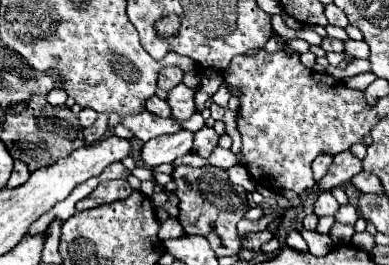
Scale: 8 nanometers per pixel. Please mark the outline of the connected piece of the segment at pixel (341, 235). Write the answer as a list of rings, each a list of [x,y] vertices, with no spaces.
[[[336,222],[330,230],[330,238],[334,244],[344,244],[344,242],[348,244],[352,240],[352,236],[354,236],[354,226],[346,226],[340,222]]]

